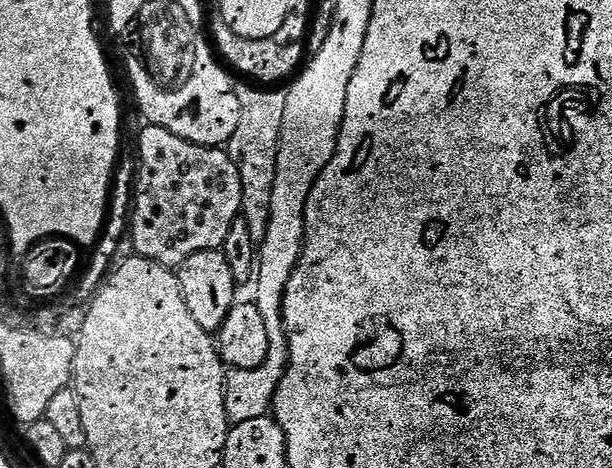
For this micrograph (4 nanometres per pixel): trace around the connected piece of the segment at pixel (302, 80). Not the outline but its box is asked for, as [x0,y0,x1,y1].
[225,50,357,424]

